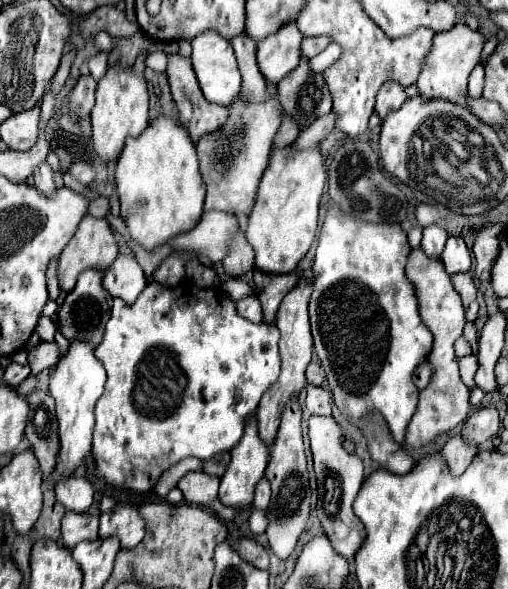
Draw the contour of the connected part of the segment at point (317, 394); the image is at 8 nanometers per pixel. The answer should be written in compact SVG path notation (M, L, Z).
M308 386L308 394L306 394L306 408L310 414L318 414L318 416L330 416L332 414L332 396L326 388L318 388L318 386Z

